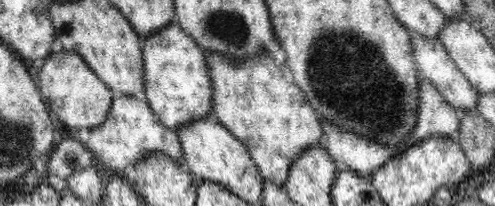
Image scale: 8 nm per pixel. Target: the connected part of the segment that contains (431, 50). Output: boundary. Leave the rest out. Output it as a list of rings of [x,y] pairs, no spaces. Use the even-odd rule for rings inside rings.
[[[407,29],[407,33],[411,35],[413,57],[417,61],[417,68],[421,74],[427,77],[437,87],[437,90],[444,96],[444,99],[456,108],[459,116],[461,112],[476,112],[479,91],[468,81],[468,78],[459,68],[457,68],[455,61],[451,59],[443,43],[432,38],[425,38],[411,29]]]

